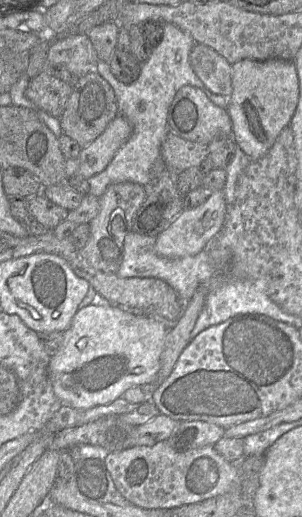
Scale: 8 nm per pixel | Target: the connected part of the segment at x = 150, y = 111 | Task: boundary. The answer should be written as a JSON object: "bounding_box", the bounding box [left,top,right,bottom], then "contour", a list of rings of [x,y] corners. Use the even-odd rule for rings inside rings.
{"bounding_box":[87,23,228,197],"contour":[[[171,23],[163,24],[163,38],[152,49],[150,57],[141,64],[138,79],[131,84],[120,82],[111,72],[108,62],[99,61],[96,73],[108,81],[114,89],[119,115],[126,118],[133,127],[129,140],[117,151],[110,164],[99,174],[87,179],[90,185],[89,195],[100,197],[107,188],[115,183],[132,182],[147,185],[150,170],[155,161],[161,157],[161,144],[168,132],[168,110],[177,93],[185,86],[191,85],[201,89],[217,106],[227,109],[228,98],[211,92],[192,69],[190,53],[196,42],[185,31]]]}

